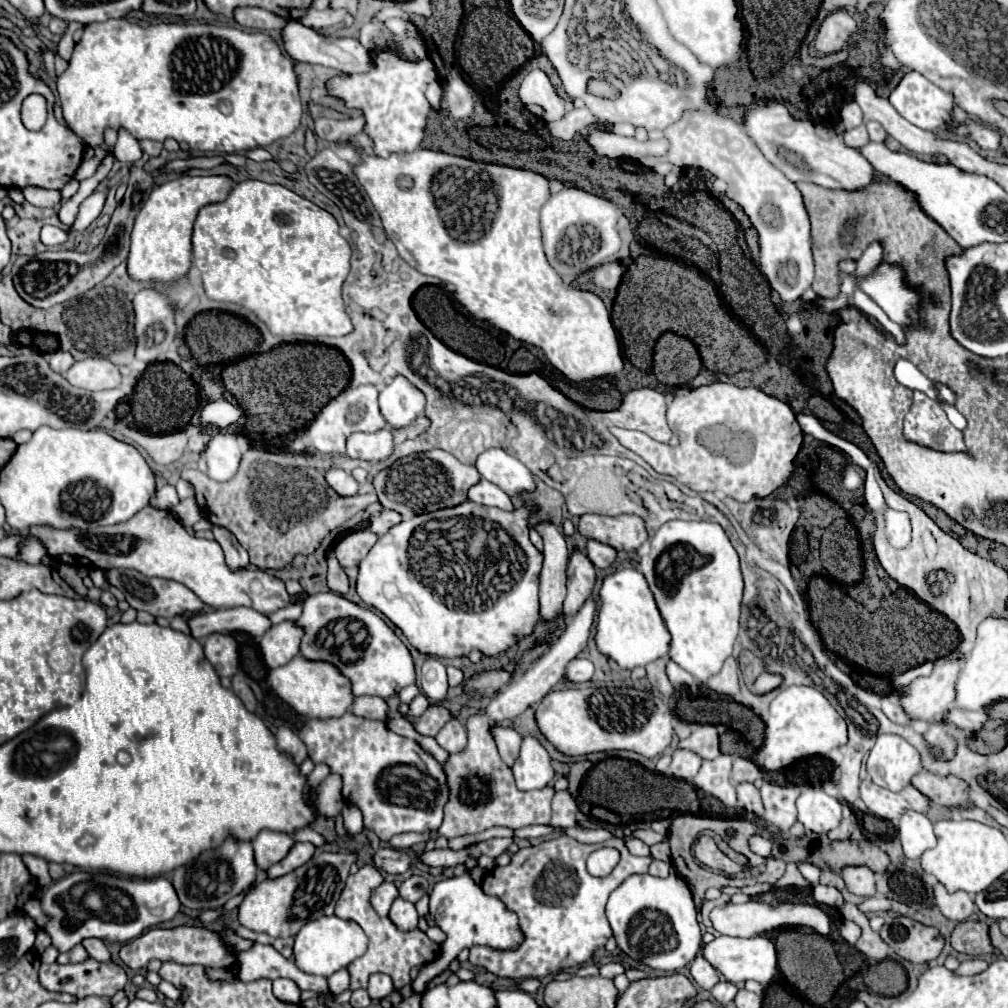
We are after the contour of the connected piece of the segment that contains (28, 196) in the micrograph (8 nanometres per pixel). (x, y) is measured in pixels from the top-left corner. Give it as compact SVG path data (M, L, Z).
M24 188L22 190L24 198L28 204L38 206L38 208L52 208L60 204L61 194L57 190L42 190L42 188Z

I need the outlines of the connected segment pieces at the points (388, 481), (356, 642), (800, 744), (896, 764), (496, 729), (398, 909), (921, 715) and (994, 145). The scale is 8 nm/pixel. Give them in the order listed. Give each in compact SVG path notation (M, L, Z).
M428 450L422 454L410 454L396 460L392 466L380 470L372 484L378 502L384 508L400 512L404 518L450 508L466 500L466 490L480 480L478 470L472 464L462 464L458 458L444 450Z
M320 592L314 596L308 596L304 600L304 612L296 620L304 628L304 638L300 646L300 654L308 660L326 660L332 662L344 676L352 680L352 692L354 696L380 696L390 698L392 694L398 694L404 686L414 684L414 662L408 652L408 648L402 644L402 640L394 634L394 630L372 610L362 608L344 596L336 592Z
M788 686L770 704L770 716L766 720L766 736L762 744L762 756L764 756L762 768L766 768L768 772L780 772L800 758L808 758L816 754L824 756L832 752L834 748L844 746L846 742L848 742L846 720L834 710L834 706L828 702L828 698L820 690L816 690L814 686Z
M896 734L878 736L866 760L866 768L874 784L892 792L900 792L920 770L924 770L920 752Z
M492 726L492 738L498 746L498 752L502 756L502 760L512 766L518 758L520 752L520 742L522 736L514 730L514 728L504 728L504 726Z
M396 898L392 902L388 918L400 928L400 930L414 930L418 926L418 912L412 902L404 902L404 898Z
M954 650L946 658L940 658L940 660L934 662L932 674L920 676L910 686L906 686L900 694L900 700L902 700L906 714L912 720L924 720L924 722L944 714L956 700L956 680L958 680L958 674L960 674L960 666L962 666L962 660L958 658L958 650Z
M970 122L970 124L960 126L956 132L962 134L962 136L970 134L970 138L976 140L978 146L982 146L982 148L988 148L988 150L998 150L1000 148L1000 132L998 130L990 130L986 126L978 126L978 124Z

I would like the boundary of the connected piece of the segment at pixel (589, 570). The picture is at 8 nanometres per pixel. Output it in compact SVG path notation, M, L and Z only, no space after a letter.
M574 548L568 562L568 596L564 600L564 616L572 616L590 598L596 584L596 568L584 550Z

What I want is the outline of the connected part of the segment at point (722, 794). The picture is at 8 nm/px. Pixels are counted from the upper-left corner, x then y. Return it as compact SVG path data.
M720 754L716 760L704 760L692 784L706 794L712 794L726 806L736 806L736 790L730 782L732 758L728 754Z

